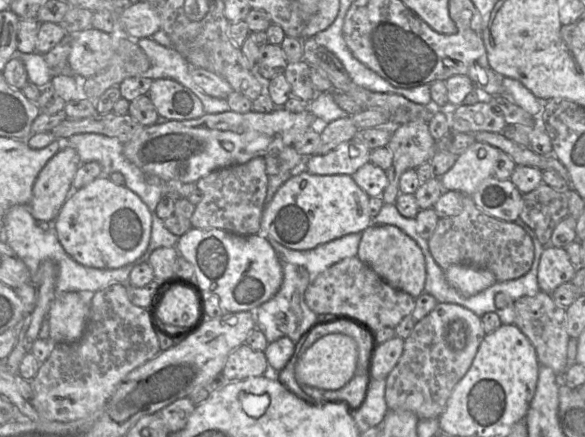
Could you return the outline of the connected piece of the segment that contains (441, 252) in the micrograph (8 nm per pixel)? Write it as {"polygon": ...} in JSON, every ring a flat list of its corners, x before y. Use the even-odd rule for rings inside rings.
{"polygon":[[469,195,465,196,463,209,458,215,439,218,433,235,427,241,431,255,444,272,454,264,480,267,493,272,498,282,525,275,534,260,534,245,528,233,514,221,504,221,485,214]]}

